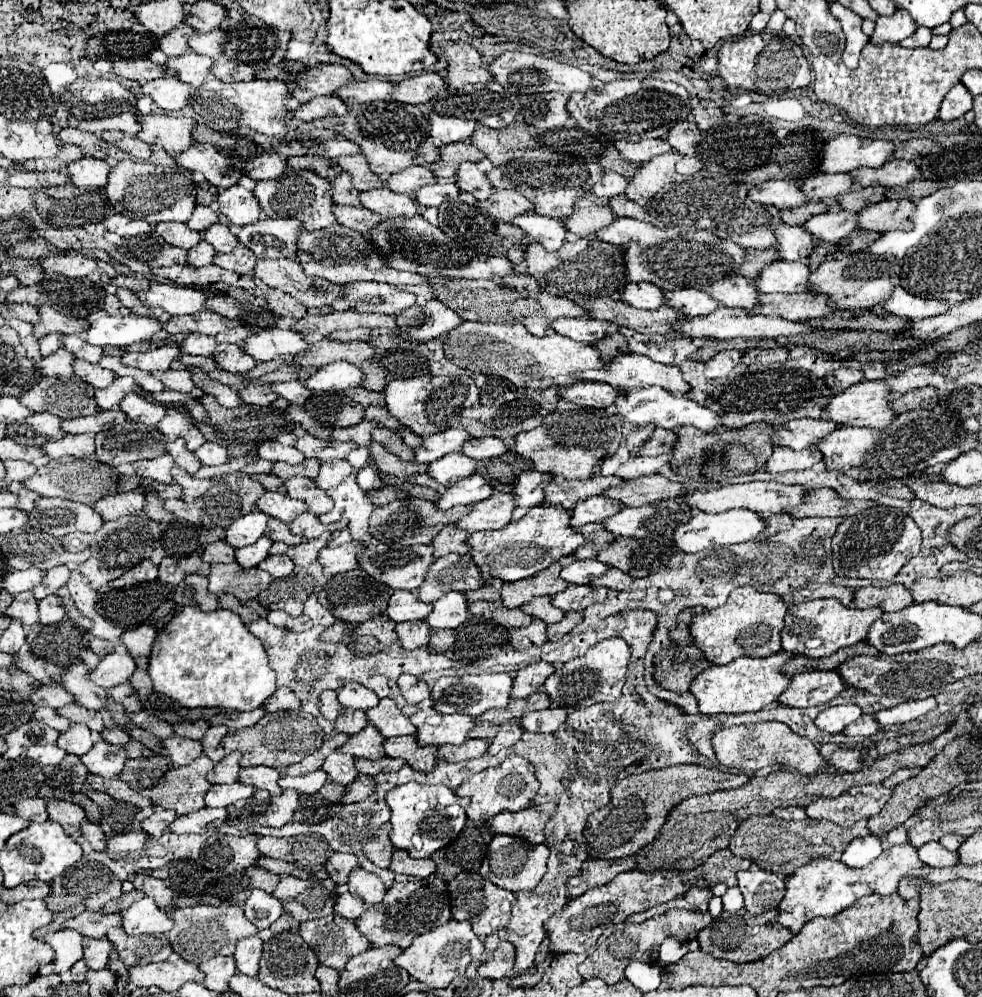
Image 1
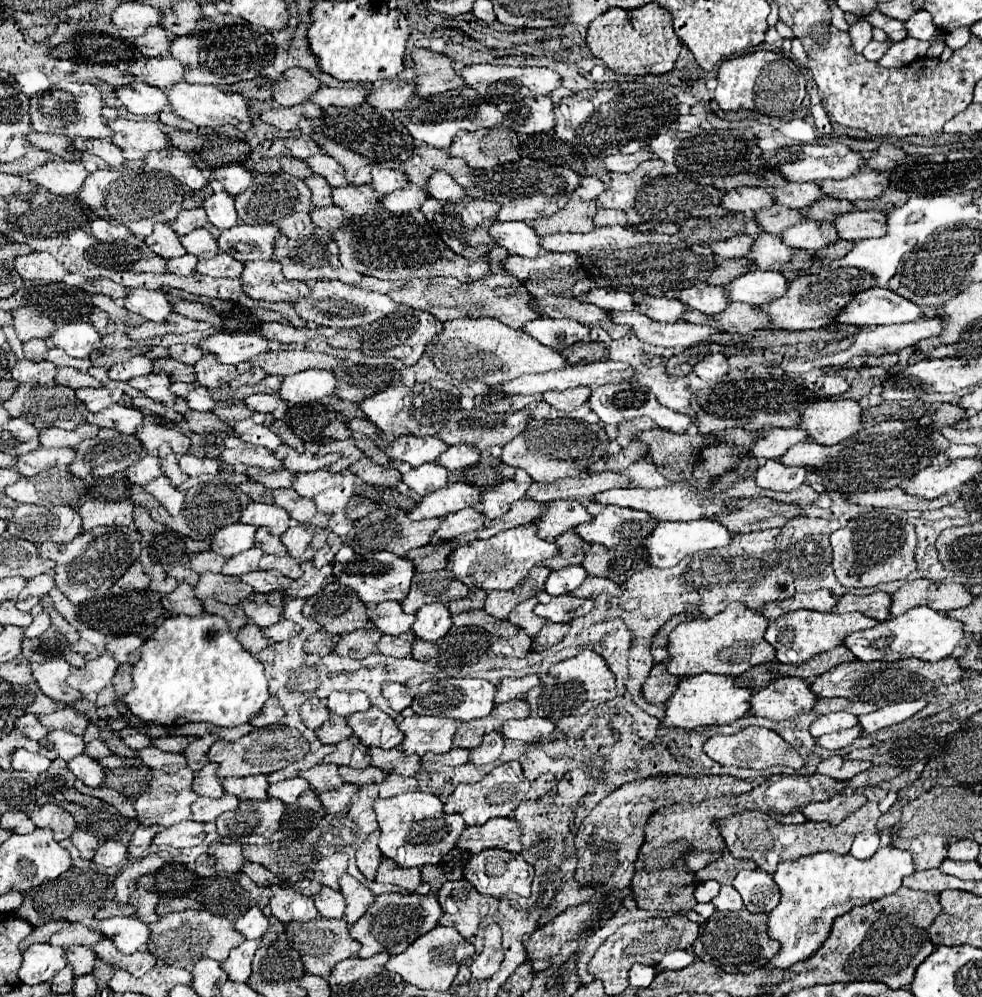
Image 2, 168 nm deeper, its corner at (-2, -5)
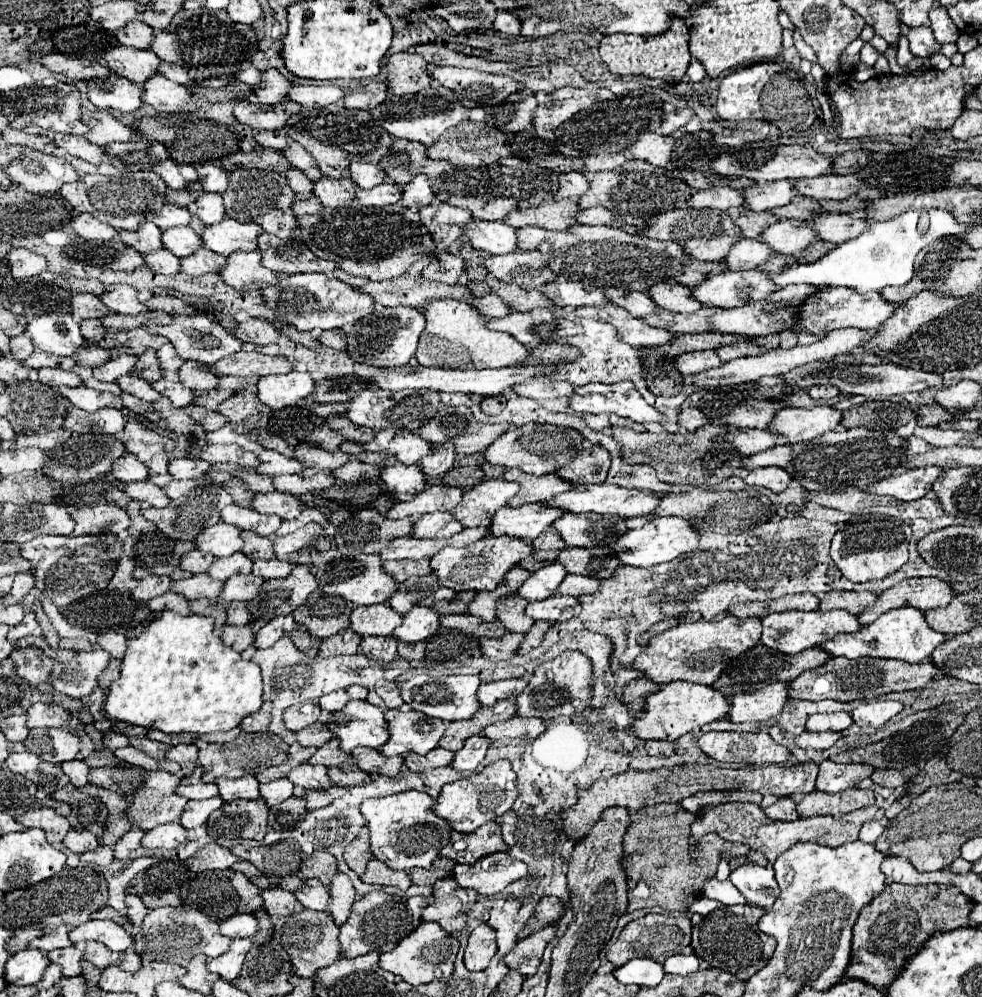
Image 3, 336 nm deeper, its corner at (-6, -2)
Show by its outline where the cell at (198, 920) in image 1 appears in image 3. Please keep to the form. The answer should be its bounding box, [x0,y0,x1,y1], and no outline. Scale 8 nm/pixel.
[134,907,232,967]

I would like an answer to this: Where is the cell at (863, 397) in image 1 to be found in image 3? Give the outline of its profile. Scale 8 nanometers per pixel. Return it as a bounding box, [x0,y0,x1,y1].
[768,405,842,445]

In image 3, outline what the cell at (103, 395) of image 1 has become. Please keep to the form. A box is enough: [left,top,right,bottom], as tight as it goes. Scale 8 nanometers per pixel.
[56,385,116,411]

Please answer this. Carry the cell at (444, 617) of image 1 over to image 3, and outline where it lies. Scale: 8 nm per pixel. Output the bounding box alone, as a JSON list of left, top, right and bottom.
[392,605,440,643]

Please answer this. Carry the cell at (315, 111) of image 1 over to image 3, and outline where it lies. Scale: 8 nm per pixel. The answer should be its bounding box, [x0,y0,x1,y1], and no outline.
[232,103,298,131]

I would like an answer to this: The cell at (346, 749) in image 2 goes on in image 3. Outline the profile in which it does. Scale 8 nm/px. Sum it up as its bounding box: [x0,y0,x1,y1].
[308,739,354,769]

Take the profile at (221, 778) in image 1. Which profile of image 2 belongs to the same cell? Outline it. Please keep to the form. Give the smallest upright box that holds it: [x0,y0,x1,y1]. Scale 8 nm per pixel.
[192,762,224,798]

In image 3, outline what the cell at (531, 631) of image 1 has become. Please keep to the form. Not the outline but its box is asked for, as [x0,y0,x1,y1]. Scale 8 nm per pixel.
[480,633,524,661]

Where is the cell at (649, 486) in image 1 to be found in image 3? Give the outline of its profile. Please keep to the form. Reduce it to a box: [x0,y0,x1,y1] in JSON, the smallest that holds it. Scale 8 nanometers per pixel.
[502,469,572,507]

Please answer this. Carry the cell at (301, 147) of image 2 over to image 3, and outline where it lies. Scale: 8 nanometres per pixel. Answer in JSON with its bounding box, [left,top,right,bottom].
[254,131,286,149]

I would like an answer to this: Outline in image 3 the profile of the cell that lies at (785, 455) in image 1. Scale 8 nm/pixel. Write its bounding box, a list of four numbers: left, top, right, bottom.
[744,467,792,493]

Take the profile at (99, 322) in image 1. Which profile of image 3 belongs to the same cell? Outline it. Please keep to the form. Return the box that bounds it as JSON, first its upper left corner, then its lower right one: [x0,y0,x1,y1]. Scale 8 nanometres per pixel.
[26,313,84,357]

